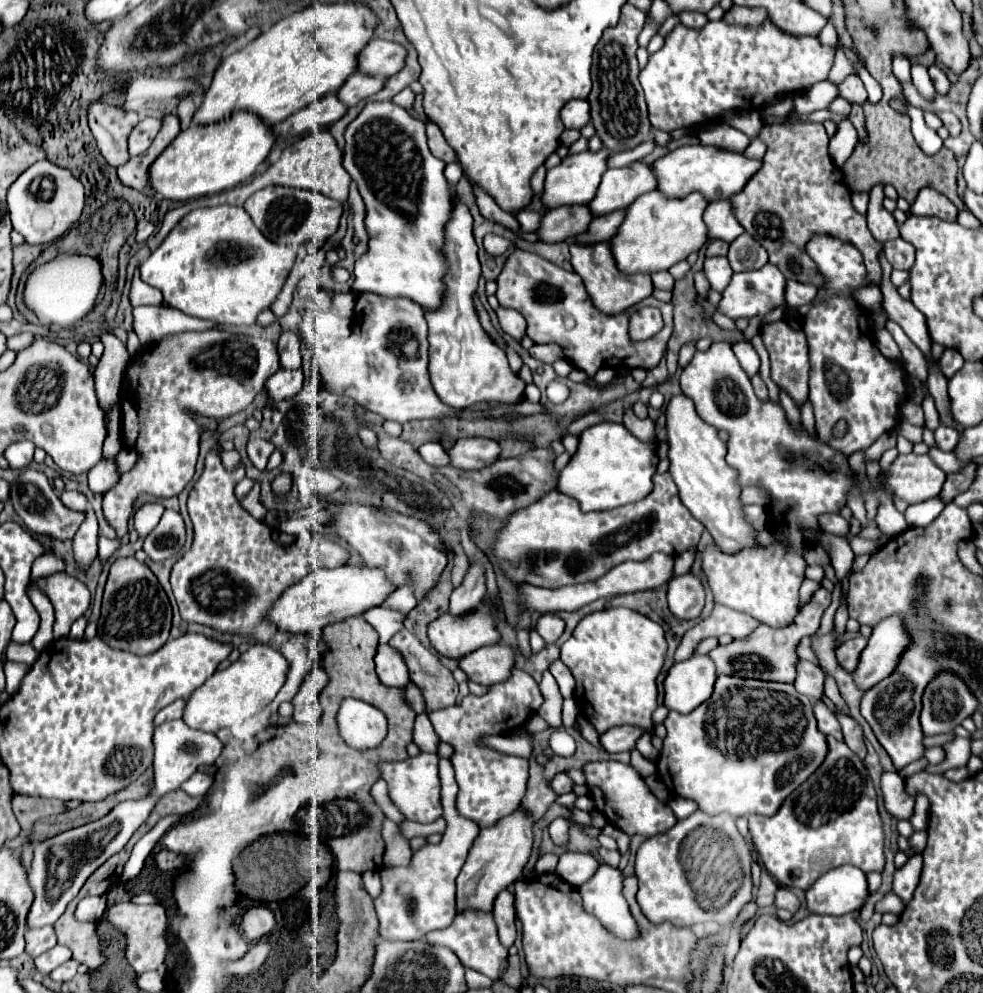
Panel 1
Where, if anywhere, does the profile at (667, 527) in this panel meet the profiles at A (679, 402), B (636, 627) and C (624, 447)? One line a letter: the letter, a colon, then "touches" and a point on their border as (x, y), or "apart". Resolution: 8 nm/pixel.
A: touches (683, 503)
B: apart
C: touches (609, 509)

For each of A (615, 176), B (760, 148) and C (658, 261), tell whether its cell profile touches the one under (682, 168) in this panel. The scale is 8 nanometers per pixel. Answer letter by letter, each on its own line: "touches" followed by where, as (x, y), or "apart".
A: touches (655, 176)
B: touches (751, 158)
C: touches (684, 196)

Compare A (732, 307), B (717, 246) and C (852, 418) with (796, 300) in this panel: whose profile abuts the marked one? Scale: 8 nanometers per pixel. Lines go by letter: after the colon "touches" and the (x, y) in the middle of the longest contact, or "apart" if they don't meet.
A: touches (784, 292)
B: apart
C: touches (816, 295)

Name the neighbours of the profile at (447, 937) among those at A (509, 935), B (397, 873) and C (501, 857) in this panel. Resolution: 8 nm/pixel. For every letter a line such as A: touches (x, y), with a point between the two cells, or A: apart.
A: touches (497, 932)
B: touches (442, 928)
C: touches (475, 910)

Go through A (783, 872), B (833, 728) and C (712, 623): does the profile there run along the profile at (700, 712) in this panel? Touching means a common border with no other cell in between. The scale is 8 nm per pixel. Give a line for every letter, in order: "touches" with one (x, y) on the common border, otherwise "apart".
A: touches (797, 787)
B: touches (816, 721)
C: apart

